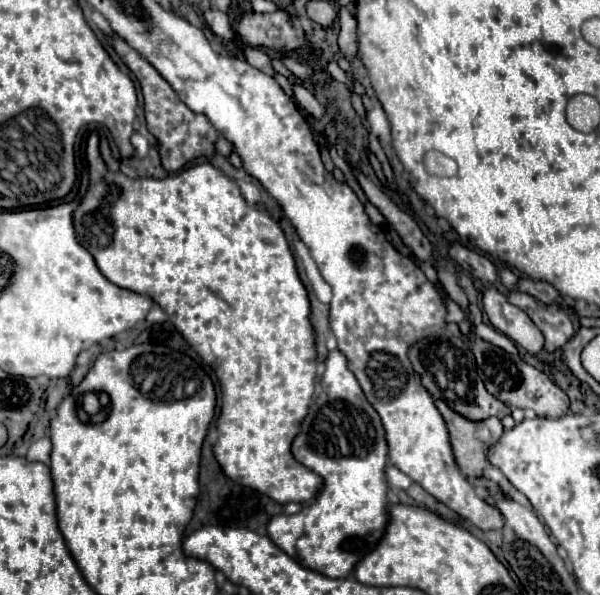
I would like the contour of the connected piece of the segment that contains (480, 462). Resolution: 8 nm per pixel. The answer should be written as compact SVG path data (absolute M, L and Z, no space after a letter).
M437 400L437 408L447 422L453 454L461 472L473 480L483 476L483 470L489 466L487 450L495 446L503 434L503 424L499 418L487 418L483 422L469 422L449 406Z

